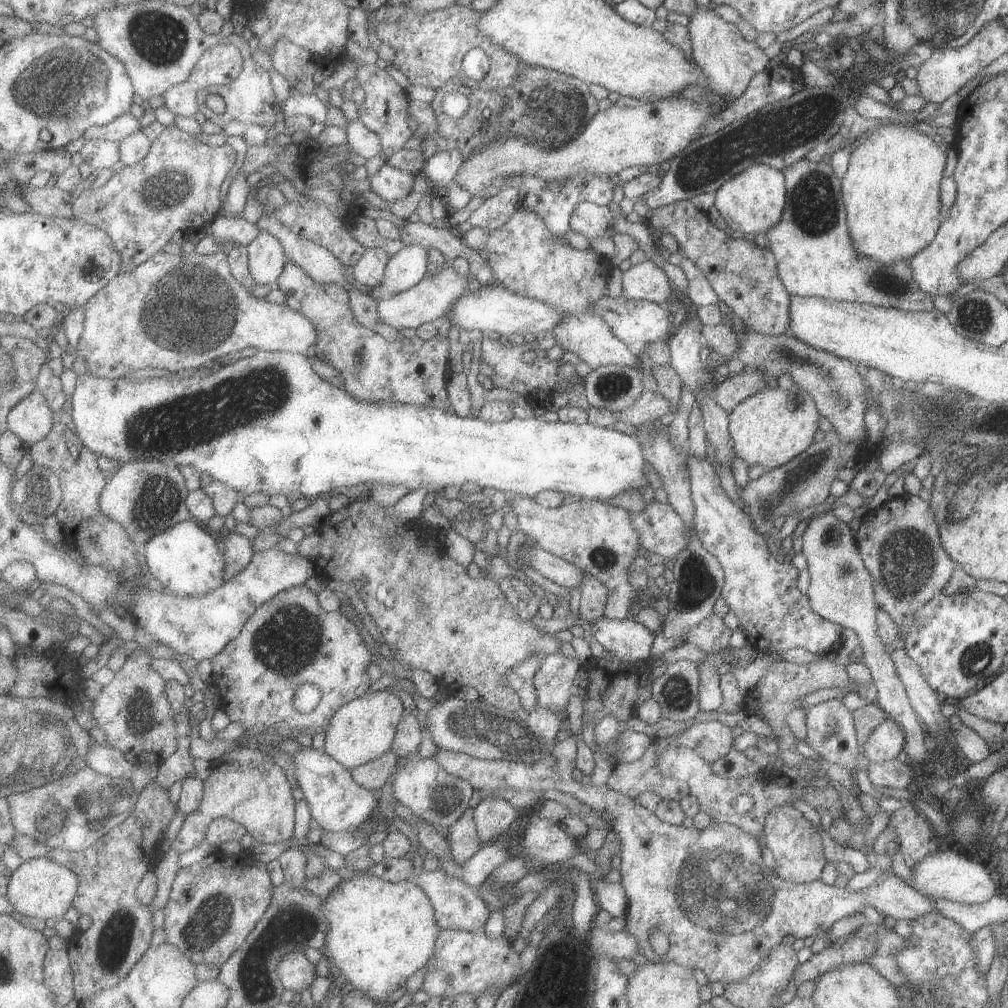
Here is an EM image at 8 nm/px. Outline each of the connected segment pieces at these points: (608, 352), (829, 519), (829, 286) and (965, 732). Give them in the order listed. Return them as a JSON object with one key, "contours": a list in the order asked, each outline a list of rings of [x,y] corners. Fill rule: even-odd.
{"contours":[[[[522,208],[502,229],[491,232],[486,250],[495,274],[508,289],[548,302],[567,314],[564,323],[554,330],[557,343],[566,352],[577,353],[593,369],[603,365],[640,369],[638,357],[628,350],[628,344],[618,339],[608,328],[609,324],[593,312],[593,304],[609,294],[606,278],[612,265],[608,264],[610,260],[592,247],[577,250],[563,238],[554,236],[541,215]]],[[[832,510],[810,520],[803,534],[803,553],[806,557],[807,569],[811,576],[807,598],[816,614],[825,620],[837,623],[843,629],[853,630],[863,649],[863,662],[870,669],[872,683],[877,689],[876,704],[892,718],[905,735],[903,751],[909,759],[923,766],[926,754],[931,749],[927,735],[920,727],[920,719],[912,709],[907,691],[892,661],[887,646],[877,634],[877,613],[879,607],[875,600],[875,591],[870,574],[862,561],[857,541],[852,536],[849,524],[836,516]]],[[[798,160],[783,172],[786,180],[786,207],[782,221],[770,228],[766,234],[769,250],[774,254],[780,281],[790,295],[817,297],[830,301],[870,304],[883,308],[894,308],[904,312],[935,310],[933,297],[920,290],[916,284],[912,268],[906,260],[898,260],[886,265],[877,259],[860,255],[853,246],[847,220],[847,211],[841,194],[841,180],[834,174],[830,164]]],[[[952,716],[952,718],[949,718],[949,722],[955,735],[957,748],[972,764],[985,760],[992,753],[991,748],[988,747],[982,736],[963,724],[960,718]]]]}

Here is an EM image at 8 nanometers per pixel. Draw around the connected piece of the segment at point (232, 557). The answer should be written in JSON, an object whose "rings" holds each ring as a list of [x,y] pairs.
{"rings":[[[234,529],[224,532],[222,539],[225,545],[225,554],[229,562],[227,581],[230,581],[253,562],[257,549],[253,540],[250,540],[248,536],[244,536],[244,534],[240,534]]]}

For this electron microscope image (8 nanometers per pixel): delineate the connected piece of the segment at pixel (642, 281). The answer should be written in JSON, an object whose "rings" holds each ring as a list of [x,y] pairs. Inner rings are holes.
{"rings":[[[646,260],[623,273],[623,296],[666,305],[666,300],[674,290],[665,272],[654,262]]]}

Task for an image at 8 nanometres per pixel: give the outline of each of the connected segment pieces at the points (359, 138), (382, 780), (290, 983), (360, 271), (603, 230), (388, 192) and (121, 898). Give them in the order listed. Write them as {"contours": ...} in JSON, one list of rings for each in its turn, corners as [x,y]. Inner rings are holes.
{"contours":[[[[362,120],[344,121],[348,130],[348,144],[354,148],[354,152],[361,161],[368,160],[376,155],[384,157],[382,138],[370,131]]],[[[391,750],[383,758],[370,763],[354,768],[353,778],[358,784],[368,788],[369,790],[382,790],[386,786],[386,782],[390,780],[392,774],[396,774],[396,766],[400,762],[399,757]]],[[[304,951],[289,953],[280,962],[278,971],[286,988],[295,993],[302,993],[305,988],[314,984],[317,978],[316,966]]],[[[369,248],[366,255],[353,271],[356,278],[365,289],[374,289],[386,281],[393,256],[384,248]]],[[[583,201],[573,217],[573,231],[585,236],[588,241],[595,238],[613,239],[615,218],[608,205]]],[[[388,162],[378,174],[370,178],[372,190],[382,197],[386,202],[404,200],[414,192],[418,177],[394,166]]],[[[154,782],[142,791],[134,815],[101,842],[84,851],[56,847],[48,856],[81,876],[81,890],[74,900],[74,908],[93,920],[92,926],[85,933],[80,932],[68,945],[77,983],[76,998],[82,1005],[106,988],[113,988],[128,979],[138,962],[153,948],[156,934],[154,911],[142,903],[139,889],[145,877],[151,871],[157,871],[156,860],[164,850],[166,834],[179,810],[178,803],[174,804],[172,800],[172,792]]]]}

